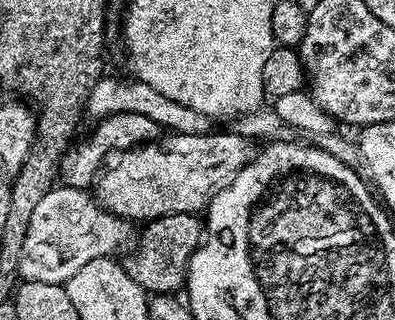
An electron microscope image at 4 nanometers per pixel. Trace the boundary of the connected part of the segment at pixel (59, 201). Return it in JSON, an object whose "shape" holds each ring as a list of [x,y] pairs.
{"shape":[[[61,184],[53,187],[39,201],[34,215],[30,215],[30,227],[26,227],[17,274],[24,281],[64,285],[74,275],[78,275],[86,263],[103,257],[111,258],[133,237],[133,222],[104,208],[91,192]]]}

